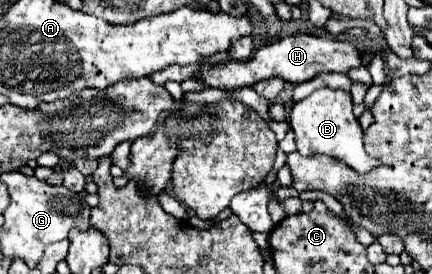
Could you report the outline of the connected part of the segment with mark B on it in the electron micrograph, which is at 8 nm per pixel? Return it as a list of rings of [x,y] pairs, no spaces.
[[[321,88],[311,96],[299,100],[293,106],[289,118],[289,124],[295,130],[297,150],[303,156],[327,154],[345,162],[355,172],[369,172],[375,168],[375,158],[371,158],[363,148],[363,130],[359,126],[359,120],[353,116],[353,102],[349,92]]]

